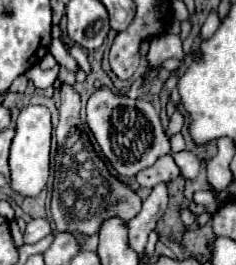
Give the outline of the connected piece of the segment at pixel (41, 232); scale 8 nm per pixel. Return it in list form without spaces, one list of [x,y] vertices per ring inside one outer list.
[[[31,219],[27,223],[27,229],[23,233],[23,241],[25,243],[37,243],[39,239],[47,237],[51,233],[51,225],[47,219]]]

